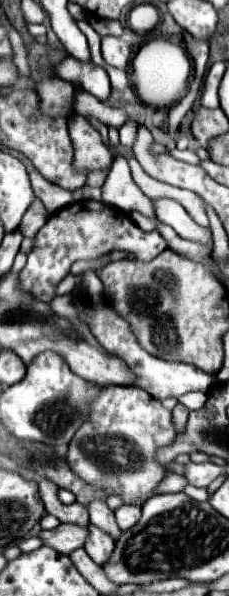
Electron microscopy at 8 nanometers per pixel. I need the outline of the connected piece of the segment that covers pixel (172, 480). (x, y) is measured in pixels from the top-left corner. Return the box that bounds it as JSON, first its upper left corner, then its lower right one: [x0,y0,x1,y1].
[153,473,187,495]

